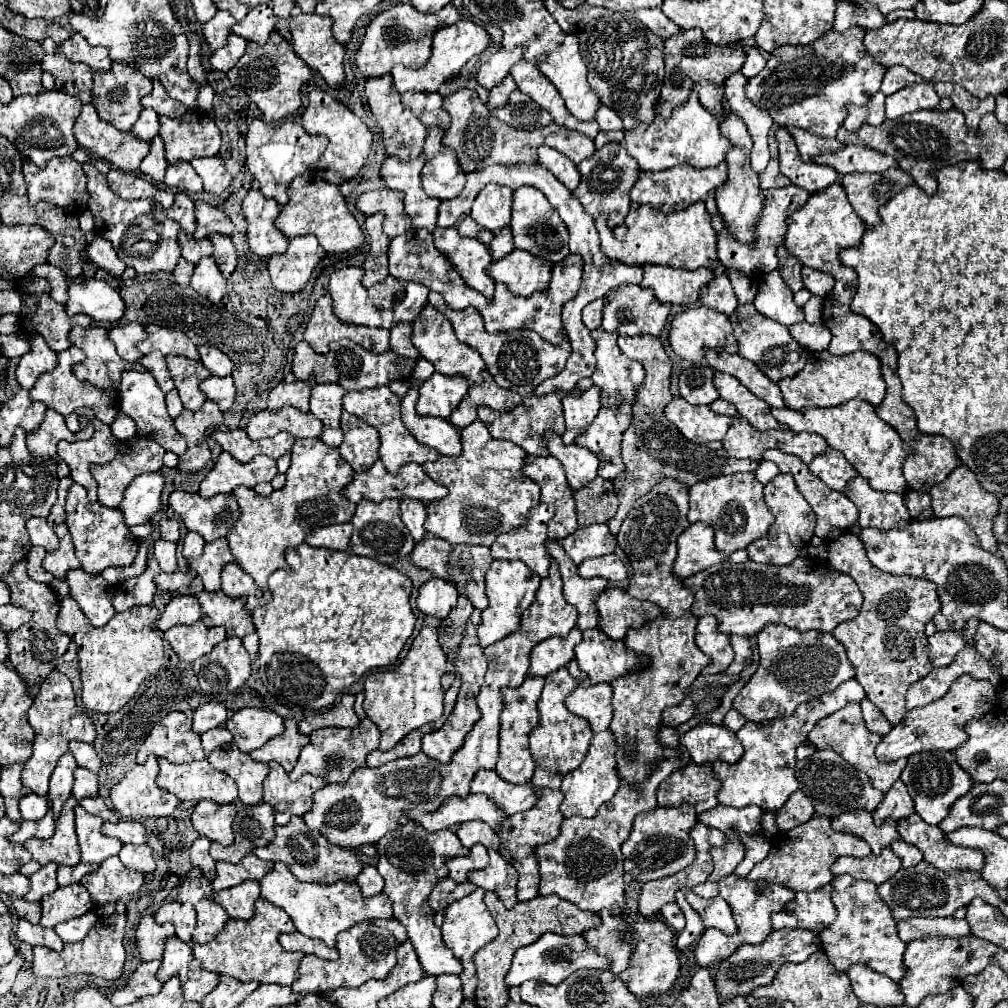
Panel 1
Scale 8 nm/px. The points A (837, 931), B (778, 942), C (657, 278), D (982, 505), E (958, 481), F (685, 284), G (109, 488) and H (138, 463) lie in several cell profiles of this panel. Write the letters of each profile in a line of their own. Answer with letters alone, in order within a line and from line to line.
A
B
C F
D E
G H

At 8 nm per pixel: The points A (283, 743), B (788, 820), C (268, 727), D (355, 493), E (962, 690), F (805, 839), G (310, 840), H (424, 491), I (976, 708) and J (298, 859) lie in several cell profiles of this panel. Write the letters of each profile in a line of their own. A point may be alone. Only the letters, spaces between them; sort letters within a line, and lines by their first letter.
A
B
C
D H
E I
F
G J

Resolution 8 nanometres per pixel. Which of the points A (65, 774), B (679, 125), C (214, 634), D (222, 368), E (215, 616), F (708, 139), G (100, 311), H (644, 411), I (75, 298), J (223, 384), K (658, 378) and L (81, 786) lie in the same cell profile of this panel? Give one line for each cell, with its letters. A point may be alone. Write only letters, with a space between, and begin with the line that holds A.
A
B F
C
D
E
G I
H K
J
L

